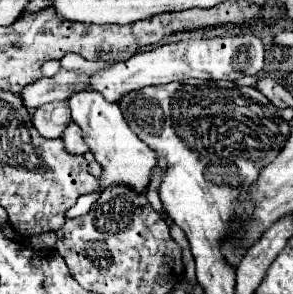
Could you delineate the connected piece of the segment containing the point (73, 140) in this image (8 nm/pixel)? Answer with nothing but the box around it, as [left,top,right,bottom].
[61,122,87,154]

